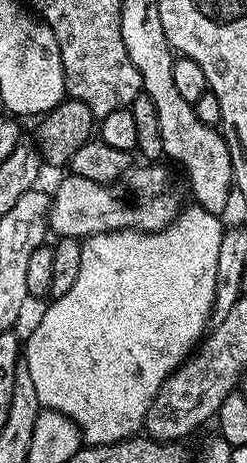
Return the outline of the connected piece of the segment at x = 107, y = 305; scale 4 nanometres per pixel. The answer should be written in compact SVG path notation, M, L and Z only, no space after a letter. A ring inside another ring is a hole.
M190 203L178 216L157 233L148 233L140 229L121 229L111 233L97 233L82 241L80 251L80 275L76 275L76 283L68 290L68 295L53 298L50 306L42 313L38 326L24 341L24 364L28 367L28 375L32 375L32 383L36 387L36 395L43 409L51 409L62 413L82 433L86 445L111 445L117 441L126 441L135 436L143 428L148 407L152 407L152 399L160 391L160 387L174 374L175 369L195 352L196 346L203 340L208 326L211 324L210 312L214 309L216 299L216 262L220 256L220 239L224 232L223 218L216 213L204 211L198 204Z

